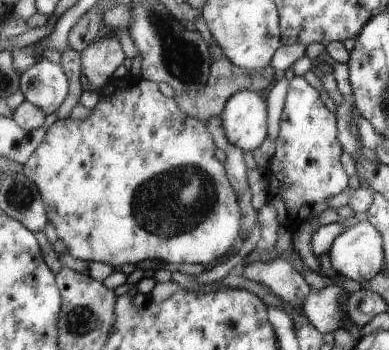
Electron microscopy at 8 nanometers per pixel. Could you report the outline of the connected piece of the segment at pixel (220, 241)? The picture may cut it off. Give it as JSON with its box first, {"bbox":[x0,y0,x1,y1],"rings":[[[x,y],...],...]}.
{"bbox":[21,75,242,268],"rings":[[[127,75],[121,79],[113,78],[98,91],[99,99],[94,108],[91,108],[90,116],[82,120],[73,120],[70,117],[56,119],[45,130],[43,141],[38,145],[34,153],[21,166],[21,173],[36,186],[41,199],[46,205],[48,223],[54,224],[57,238],[67,246],[68,252],[74,258],[80,258],[84,262],[98,261],[114,268],[120,268],[120,264],[143,265],[143,260],[153,260],[166,264],[201,264],[207,265],[212,260],[219,259],[230,251],[232,242],[240,236],[242,230],[242,210],[240,200],[230,181],[223,162],[216,159],[216,143],[210,134],[206,123],[199,118],[186,114],[180,110],[174,97],[168,98],[160,92],[157,82]]]}

